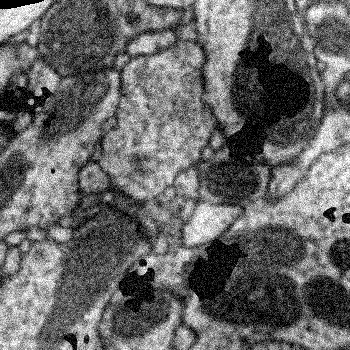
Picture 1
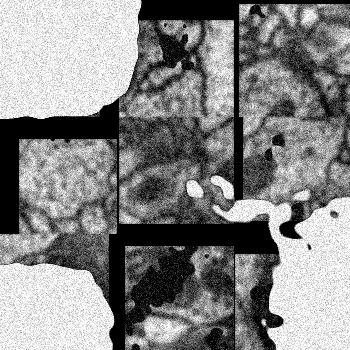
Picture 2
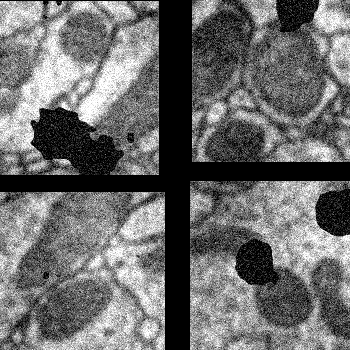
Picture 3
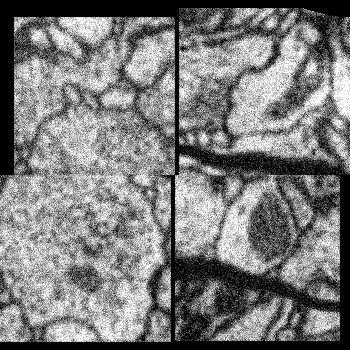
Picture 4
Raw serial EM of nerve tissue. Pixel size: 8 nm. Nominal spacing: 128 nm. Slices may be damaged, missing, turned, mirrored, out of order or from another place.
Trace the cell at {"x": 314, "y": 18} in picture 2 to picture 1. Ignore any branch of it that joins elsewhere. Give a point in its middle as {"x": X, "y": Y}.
{"x": 61, "y": 236}

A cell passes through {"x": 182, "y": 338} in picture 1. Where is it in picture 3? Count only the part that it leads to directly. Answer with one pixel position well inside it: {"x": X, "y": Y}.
{"x": 149, "y": 329}

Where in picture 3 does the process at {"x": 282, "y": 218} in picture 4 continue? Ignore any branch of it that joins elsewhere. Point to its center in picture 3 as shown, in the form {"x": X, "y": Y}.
{"x": 9, "y": 120}

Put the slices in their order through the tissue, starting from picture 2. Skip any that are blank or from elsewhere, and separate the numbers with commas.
2, 1, 3, 4

